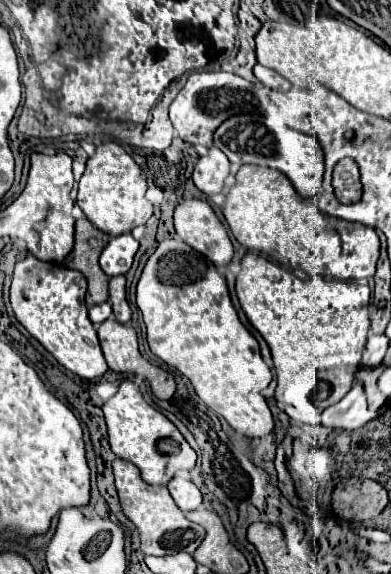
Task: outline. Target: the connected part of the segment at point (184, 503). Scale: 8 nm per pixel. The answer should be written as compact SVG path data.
M175 476L169 484L167 484L175 504L183 510L183 512L189 512L189 510L195 510L201 506L201 492L199 488L189 480L189 478L183 478L183 476Z

